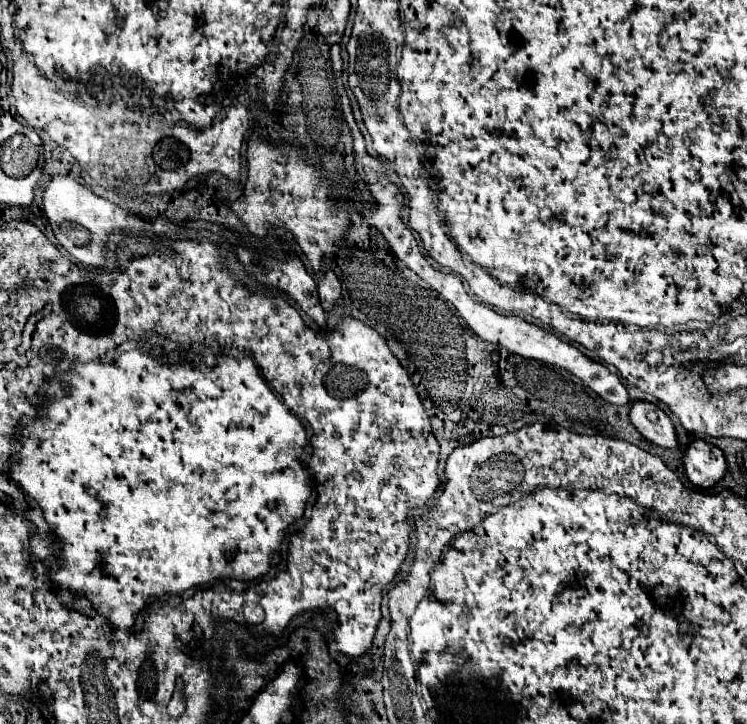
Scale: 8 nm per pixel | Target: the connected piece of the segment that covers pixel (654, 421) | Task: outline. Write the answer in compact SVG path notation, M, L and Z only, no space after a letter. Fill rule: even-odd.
M647 401L631 403L629 421L647 441L659 447L677 449L677 435L673 423L655 403L647 403Z

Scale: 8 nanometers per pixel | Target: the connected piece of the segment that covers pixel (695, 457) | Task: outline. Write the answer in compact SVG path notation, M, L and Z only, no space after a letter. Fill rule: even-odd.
M693 439L687 445L681 463L689 483L703 489L713 487L727 473L723 451L703 439Z

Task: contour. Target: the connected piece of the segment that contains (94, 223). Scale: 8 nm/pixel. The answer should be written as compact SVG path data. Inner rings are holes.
M55 175L47 187L43 189L43 211L45 217L53 229L53 235L57 237L59 245L73 255L79 263L91 265L91 267L103 267L105 257L103 257L103 247L105 247L105 237L115 231L115 229L129 229L129 231L139 231L143 229L143 221L121 207L109 203L107 199L97 197L83 185L79 185L71 177Z

